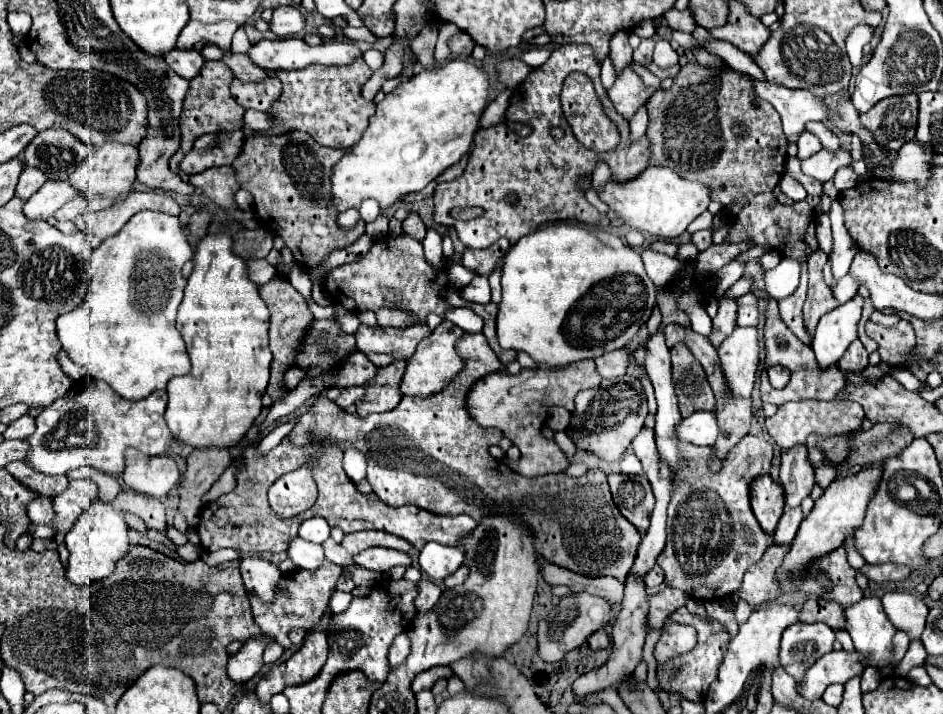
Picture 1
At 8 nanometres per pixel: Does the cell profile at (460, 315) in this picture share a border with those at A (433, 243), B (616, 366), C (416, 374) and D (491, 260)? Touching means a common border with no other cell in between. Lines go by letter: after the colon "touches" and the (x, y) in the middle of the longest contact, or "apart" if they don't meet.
A: apart
B: apart
C: touches (454, 324)
D: apart

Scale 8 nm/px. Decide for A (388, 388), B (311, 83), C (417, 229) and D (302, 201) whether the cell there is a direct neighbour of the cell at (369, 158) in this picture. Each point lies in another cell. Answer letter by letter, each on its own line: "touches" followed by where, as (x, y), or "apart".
A: apart
B: touches (364, 130)
C: apart
D: touches (330, 182)

